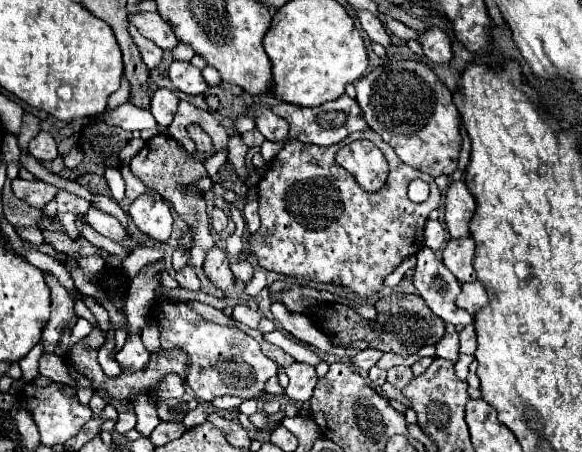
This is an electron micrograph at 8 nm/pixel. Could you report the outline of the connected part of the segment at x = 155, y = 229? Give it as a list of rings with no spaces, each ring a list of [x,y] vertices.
[[[146,191],[132,201],[128,215],[144,235],[162,243],[168,241],[174,217],[164,199],[156,199],[150,191]]]

